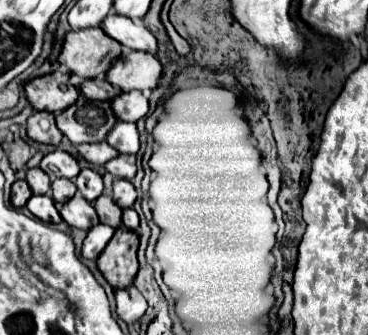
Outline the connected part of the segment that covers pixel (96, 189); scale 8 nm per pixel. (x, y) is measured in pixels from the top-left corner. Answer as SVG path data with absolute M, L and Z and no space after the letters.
M83 169L83 171L79 173L75 185L77 185L77 189L81 191L81 195L83 195L87 201L91 201L91 203L95 203L95 199L103 193L103 179L101 179L101 175L99 175L97 171L93 171L93 169Z

